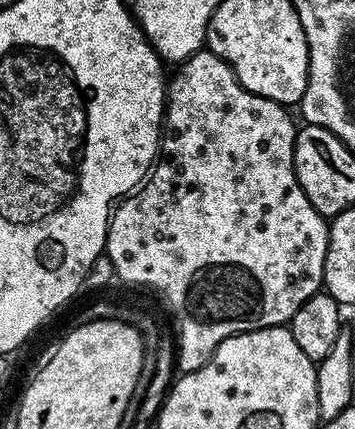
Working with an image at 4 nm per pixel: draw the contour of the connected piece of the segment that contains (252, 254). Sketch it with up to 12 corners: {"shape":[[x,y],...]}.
{"shape":[[207,48],[111,211],[179,369],[291,323],[328,222],[298,126]]}

